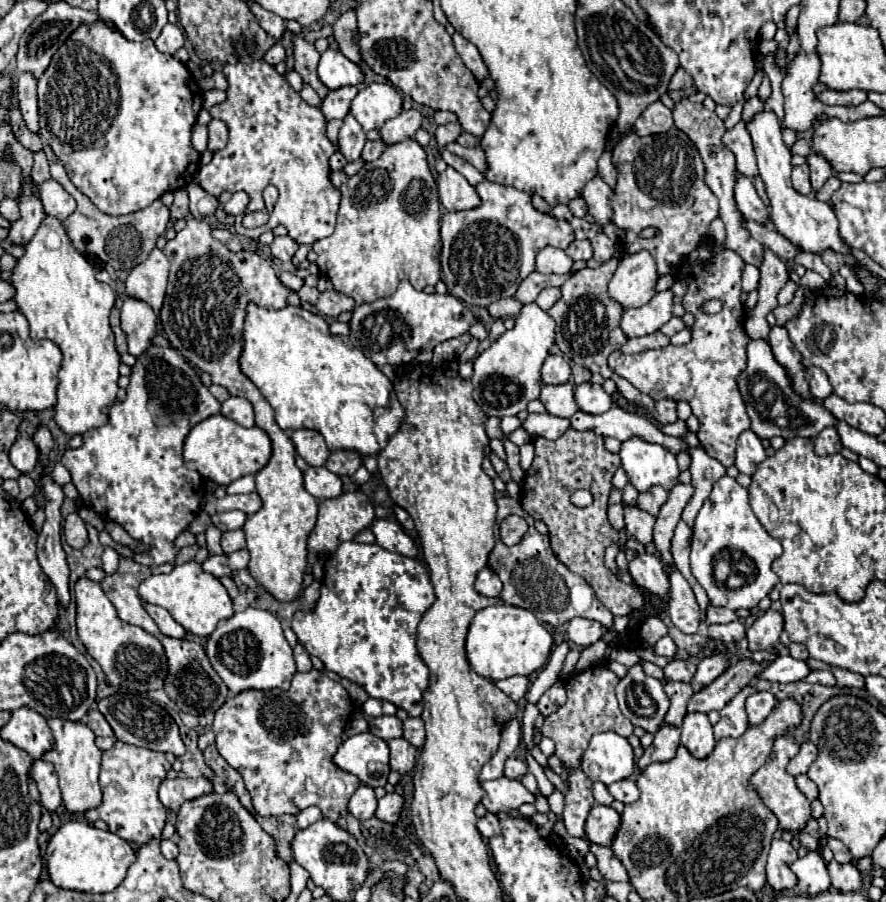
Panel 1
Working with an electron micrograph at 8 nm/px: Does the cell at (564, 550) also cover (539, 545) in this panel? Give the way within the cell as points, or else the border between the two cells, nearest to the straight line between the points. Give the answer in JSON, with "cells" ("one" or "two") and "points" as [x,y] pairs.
{"cells":"two","points":[[548,535],[555,556],[571,572],[581,576],[591,586],[597,600],[613,614]]}

